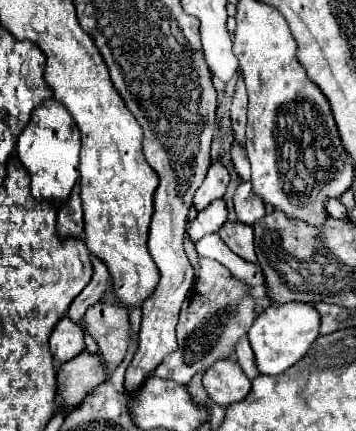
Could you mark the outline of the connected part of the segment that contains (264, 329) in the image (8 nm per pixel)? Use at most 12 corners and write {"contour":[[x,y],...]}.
{"contour":[[273,303],[249,329],[261,375],[295,365],[319,337],[319,313]]}

